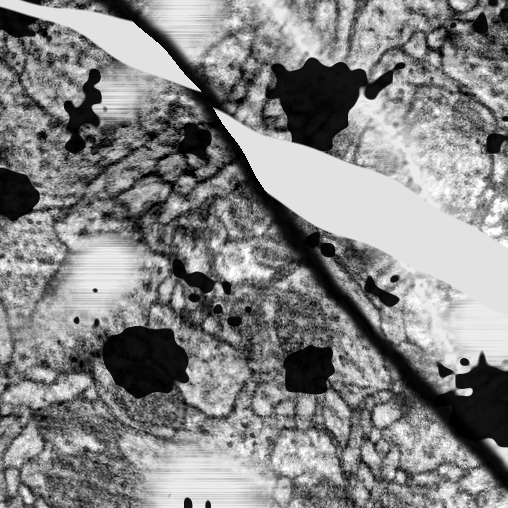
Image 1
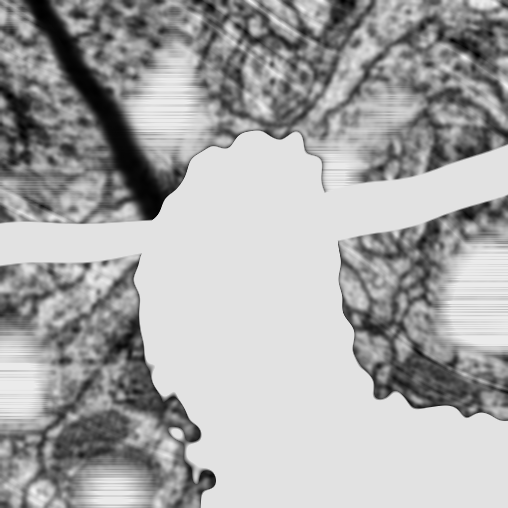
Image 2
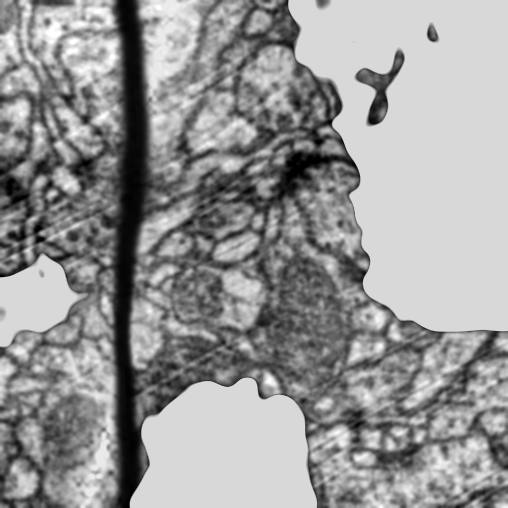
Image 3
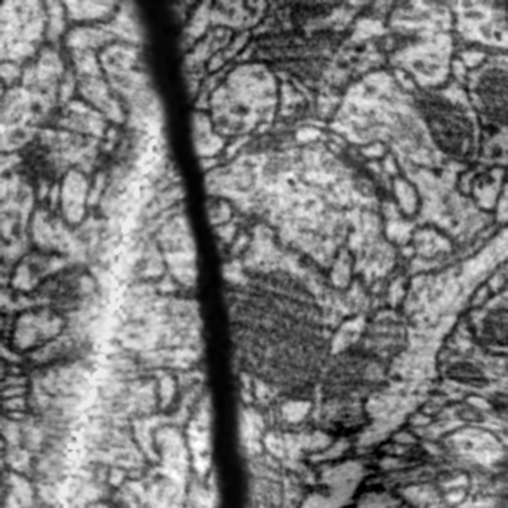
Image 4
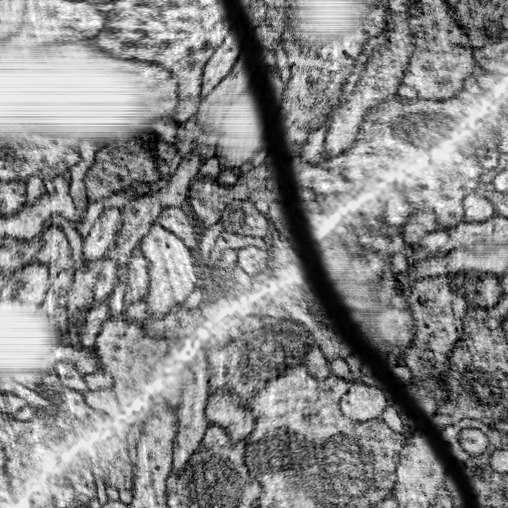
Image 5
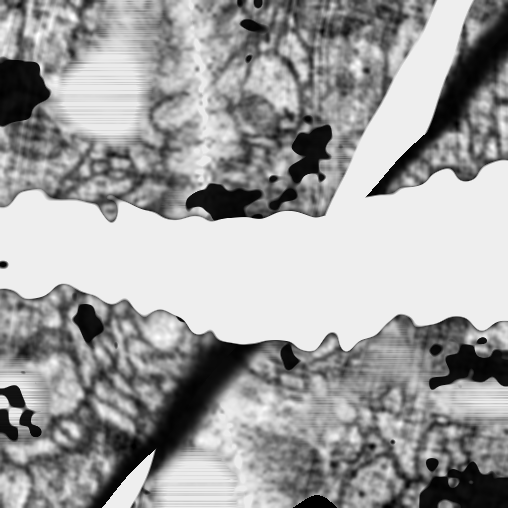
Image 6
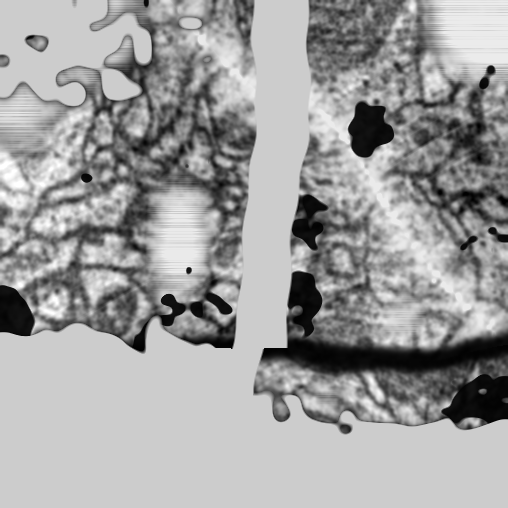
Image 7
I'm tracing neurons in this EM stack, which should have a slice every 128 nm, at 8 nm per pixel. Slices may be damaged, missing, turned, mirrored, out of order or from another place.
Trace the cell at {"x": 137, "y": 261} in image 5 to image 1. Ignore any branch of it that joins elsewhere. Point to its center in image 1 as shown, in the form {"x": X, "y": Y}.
{"x": 185, "y": 236}

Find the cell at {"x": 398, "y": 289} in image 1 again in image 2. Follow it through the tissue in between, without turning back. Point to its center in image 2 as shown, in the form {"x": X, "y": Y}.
{"x": 404, "y": 347}

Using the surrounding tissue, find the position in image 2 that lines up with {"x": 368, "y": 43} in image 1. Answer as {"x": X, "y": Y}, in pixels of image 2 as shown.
{"x": 361, "y": 47}

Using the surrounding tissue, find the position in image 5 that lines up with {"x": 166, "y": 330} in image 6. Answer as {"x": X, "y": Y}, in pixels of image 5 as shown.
{"x": 167, "y": 309}

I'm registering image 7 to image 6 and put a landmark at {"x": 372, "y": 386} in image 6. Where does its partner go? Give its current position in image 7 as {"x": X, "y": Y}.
{"x": 423, "y": 388}

